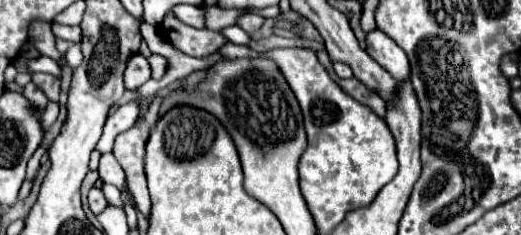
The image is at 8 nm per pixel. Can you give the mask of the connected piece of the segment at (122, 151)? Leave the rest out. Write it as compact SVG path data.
M154 99L152 105L148 107L144 117L138 117L136 123L120 133L114 143L114 157L122 165L128 177L128 189L136 199L138 211L148 219L150 217L150 195L146 187L146 175L144 175L144 147L148 141L148 133L158 121L158 111L160 111L162 99Z

